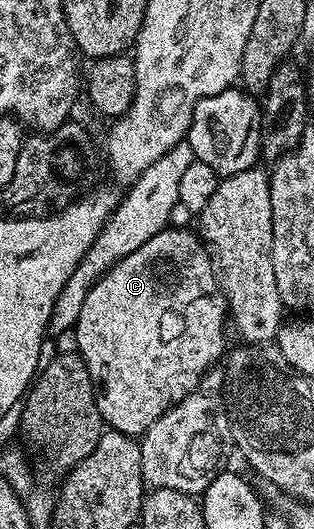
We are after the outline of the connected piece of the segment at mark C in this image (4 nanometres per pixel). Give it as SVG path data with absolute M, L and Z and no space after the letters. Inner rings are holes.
M168 228L157 232L153 240L145 240L137 252L129 252L121 261L116 262L102 278L97 280L97 284L91 286L89 296L85 296L85 305L81 307L81 316L77 320L74 332L76 334L78 353L85 360L85 364L91 373L91 379L95 381L97 393L97 408L101 412L104 423L110 429L130 434L132 436L142 436L147 429L154 424L163 413L169 412L179 401L184 400L190 394L196 393L200 389L199 381L203 378L203 373L222 359L225 354L223 350L223 329L229 326L229 299L221 285L220 275L213 261L213 255L206 245L201 241L198 233L187 228Z

